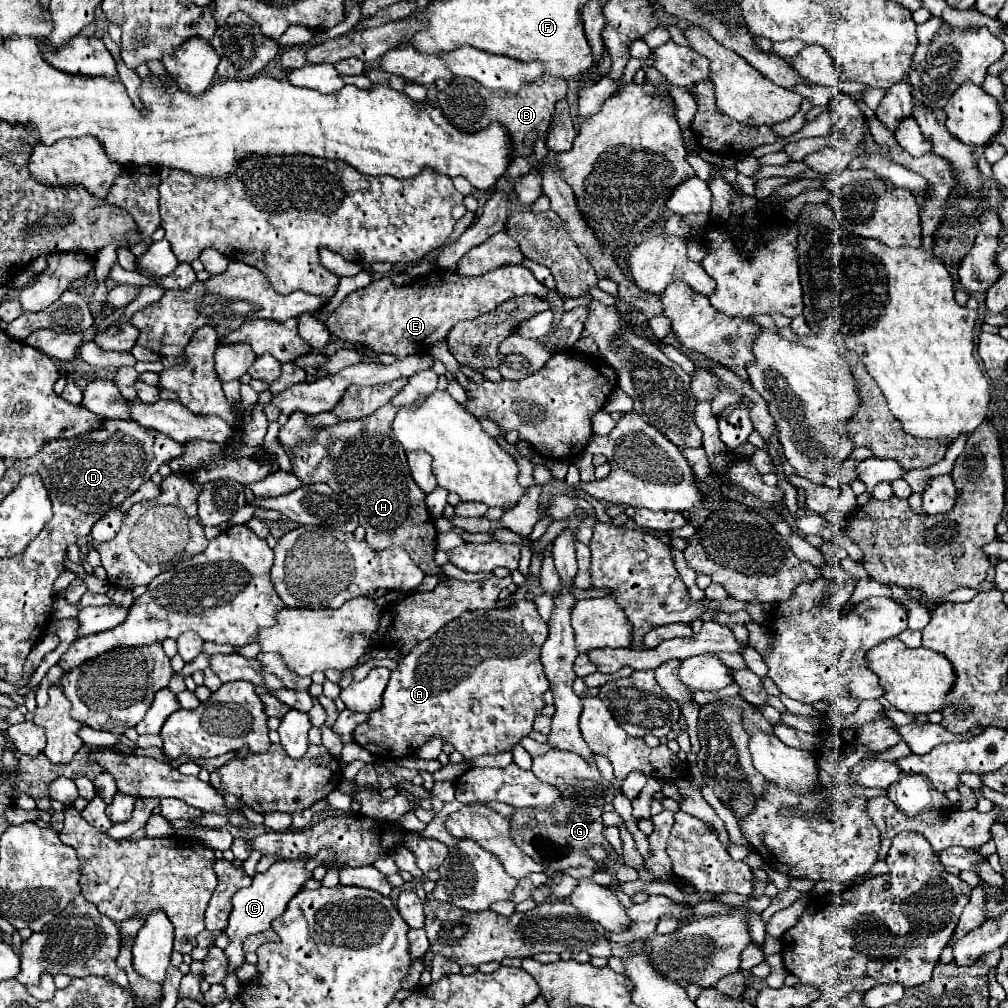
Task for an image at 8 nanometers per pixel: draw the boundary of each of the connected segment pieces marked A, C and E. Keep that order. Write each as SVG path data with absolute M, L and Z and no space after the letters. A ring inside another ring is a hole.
M516 601L504 609L470 611L462 615L462 619L448 623L426 643L418 643L418 647L398 663L384 691L382 707L354 729L354 741L384 761L408 757L410 749L418 751L424 741L434 735L452 743L466 759L512 751L522 737L528 737L538 711L544 707L542 695L548 691L548 679L542 671L540 647L546 637L548 625L540 619L532 601Z
M306 857L298 859L298 861L276 861L266 873L258 873L254 879L252 879L252 885L250 887L244 887L242 891L238 891L232 899L234 903L234 909L230 913L230 923L226 927L226 935L230 937L230 945L226 947L226 955L228 955L228 977L226 981L222 983L226 987L226 997L228 999L234 999L240 991L240 981L238 977L234 975L234 967L242 965L244 963L244 951L242 951L242 941L252 935L252 933L262 933L270 927L270 923L282 915L282 911L286 911L286 905L288 901L298 893L302 891L304 883L312 877L312 873L306 869Z
M522 265L498 267L478 277L462 277L456 271L438 269L426 275L426 279L414 279L408 285L396 285L390 277L376 277L368 287L350 293L324 323L338 339L362 343L372 351L390 353L400 361L408 355L430 351L434 343L448 337L458 321L488 313L510 297L534 295L548 299L548 293L550 289Z

